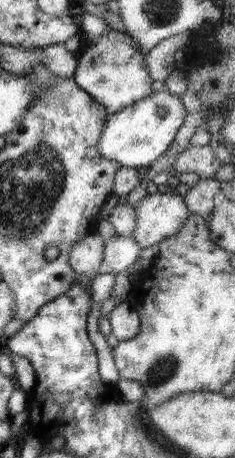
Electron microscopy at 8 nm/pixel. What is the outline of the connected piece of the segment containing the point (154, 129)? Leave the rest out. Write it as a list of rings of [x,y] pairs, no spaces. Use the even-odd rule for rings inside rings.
[[[164,89],[161,93],[153,92],[128,108],[108,115],[97,145],[98,151],[106,160],[114,161],[122,168],[137,169],[152,165],[171,147],[184,123],[184,116],[188,115],[181,100]]]

